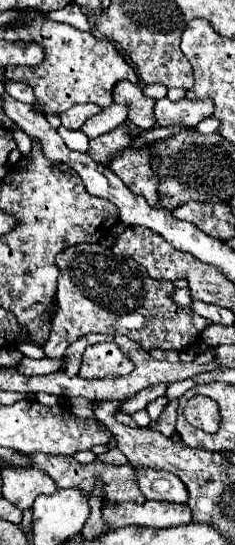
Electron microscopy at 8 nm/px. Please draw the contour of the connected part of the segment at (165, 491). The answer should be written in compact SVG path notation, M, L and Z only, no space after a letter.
M137 468L137 474L139 474L139 488L147 500L167 500L167 502L189 500L189 492L177 476L169 472L157 472L151 468Z

